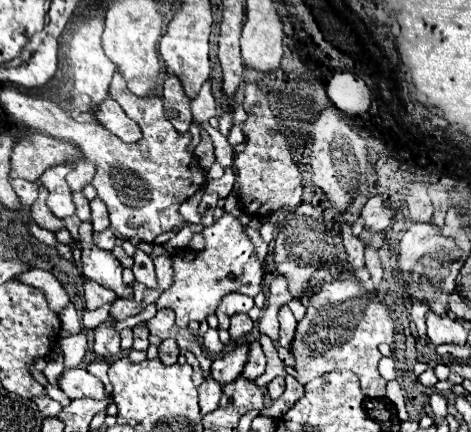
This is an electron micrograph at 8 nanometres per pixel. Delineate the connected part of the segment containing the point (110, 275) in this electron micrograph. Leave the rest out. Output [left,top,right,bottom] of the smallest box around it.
[78,222,132,298]

